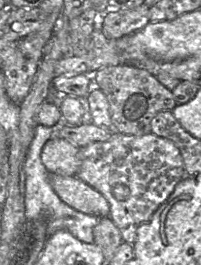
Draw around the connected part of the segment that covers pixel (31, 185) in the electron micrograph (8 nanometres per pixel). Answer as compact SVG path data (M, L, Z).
M38 124L35 135L29 146L28 153L24 162L25 171L25 217L26 220L33 220L43 217L47 221L47 233L49 237L60 229L66 229L77 239L85 243L94 243L93 229L100 218L94 215L80 212L66 204L55 192L49 172L41 161L41 152L45 143L54 136L56 128Z

